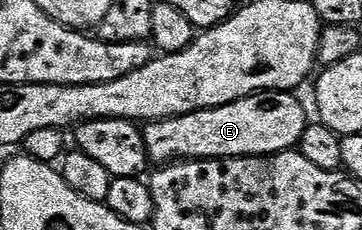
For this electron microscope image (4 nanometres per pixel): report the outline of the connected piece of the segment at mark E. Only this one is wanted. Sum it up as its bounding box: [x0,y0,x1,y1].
[142,90,310,164]

